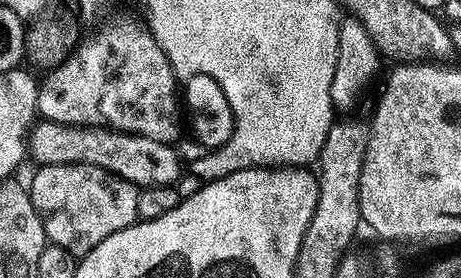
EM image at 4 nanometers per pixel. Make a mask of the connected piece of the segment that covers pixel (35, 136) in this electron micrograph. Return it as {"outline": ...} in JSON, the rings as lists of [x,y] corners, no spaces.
{"outline":[[[37,120],[26,142],[30,157],[41,165],[93,165],[137,187],[176,185],[180,177],[180,157],[167,141],[150,139],[137,133],[122,133],[98,125],[63,125]]]}

